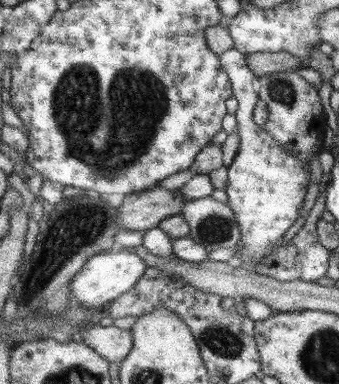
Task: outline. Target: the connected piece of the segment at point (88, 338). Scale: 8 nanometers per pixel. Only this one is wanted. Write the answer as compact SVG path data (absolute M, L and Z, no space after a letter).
M96 324L79 333L82 338L81 342L96 351L101 358L109 360L109 363L123 361L133 346L132 332L119 330L113 325L101 327Z

